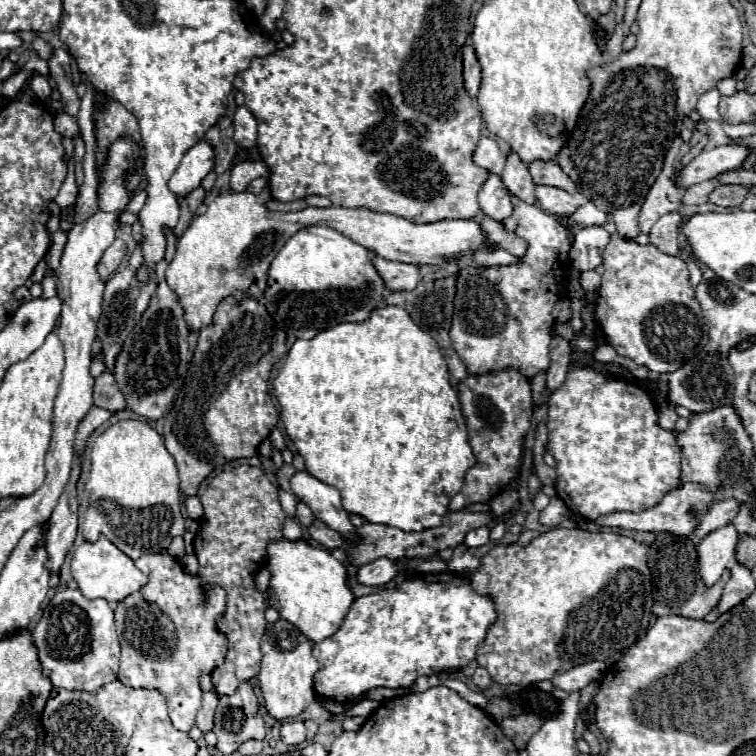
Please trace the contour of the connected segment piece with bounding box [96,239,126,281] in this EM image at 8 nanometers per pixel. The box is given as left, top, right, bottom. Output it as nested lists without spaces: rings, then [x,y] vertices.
[[[116,239],[116,241],[104,251],[104,255],[102,255],[102,259],[100,259],[98,267],[96,267],[102,281],[108,281],[108,279],[114,275],[114,271],[116,271],[118,265],[122,263],[124,255],[126,255],[126,243],[124,243],[122,239]]]

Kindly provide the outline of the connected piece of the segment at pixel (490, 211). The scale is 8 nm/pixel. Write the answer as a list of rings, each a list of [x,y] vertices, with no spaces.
[[[490,175],[488,181],[482,185],[482,191],[478,193],[478,203],[482,213],[496,221],[504,221],[512,215],[510,191],[504,187],[498,175]]]

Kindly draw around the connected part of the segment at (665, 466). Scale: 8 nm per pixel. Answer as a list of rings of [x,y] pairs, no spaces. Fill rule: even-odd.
[[[576,367],[572,371],[568,371],[566,381],[548,397],[548,421],[546,421],[546,427],[548,427],[548,451],[556,459],[556,473],[558,473],[558,479],[556,479],[556,495],[560,499],[564,499],[564,503],[568,505],[570,511],[582,515],[584,519],[594,521],[594,519],[598,519],[602,515],[608,515],[608,513],[614,513],[614,511],[640,513],[644,509],[654,507],[668,491],[672,491],[674,487],[680,485],[680,453],[682,451],[680,451],[680,447],[676,443],[676,435],[672,431],[662,429],[658,425],[658,411],[656,411],[650,395],[642,387],[638,387],[634,383],[606,377],[606,375],[602,375],[600,371],[596,371],[592,367]]]

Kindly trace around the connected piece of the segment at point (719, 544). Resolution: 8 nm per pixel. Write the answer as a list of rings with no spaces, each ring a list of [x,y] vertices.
[[[732,523],[710,531],[698,543],[698,561],[700,561],[700,575],[706,585],[712,585],[720,579],[722,571],[736,555],[738,533]]]

